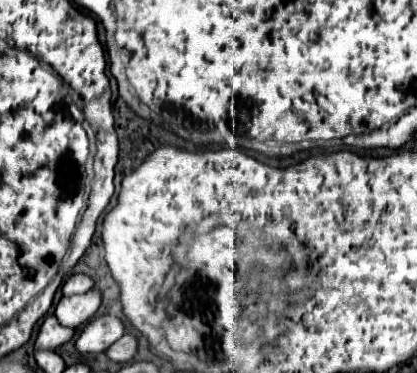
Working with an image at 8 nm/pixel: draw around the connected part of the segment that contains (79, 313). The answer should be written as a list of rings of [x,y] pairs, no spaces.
[[[93,287],[87,293],[63,297],[55,307],[55,315],[65,327],[75,329],[87,319],[91,319],[99,309],[99,305],[101,305],[101,289]]]

